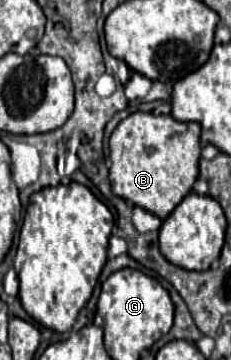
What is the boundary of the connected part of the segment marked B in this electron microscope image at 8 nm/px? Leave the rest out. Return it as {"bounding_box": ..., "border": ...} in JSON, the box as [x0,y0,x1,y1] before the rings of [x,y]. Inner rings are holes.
{"bounding_box":[109,112,201,220],"border":[[[133,112],[131,116],[127,116],[123,122],[119,122],[109,140],[109,158],[111,158],[109,180],[113,192],[123,200],[141,206],[159,216],[161,220],[165,220],[173,212],[173,208],[191,192],[193,182],[197,180],[201,158],[199,134],[201,126],[197,122],[179,122],[171,114],[155,116],[151,112]]]}

